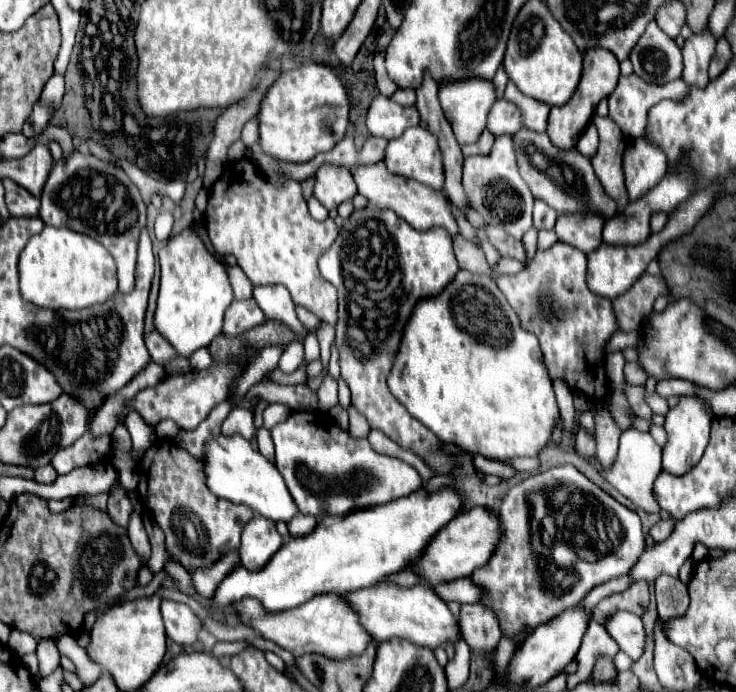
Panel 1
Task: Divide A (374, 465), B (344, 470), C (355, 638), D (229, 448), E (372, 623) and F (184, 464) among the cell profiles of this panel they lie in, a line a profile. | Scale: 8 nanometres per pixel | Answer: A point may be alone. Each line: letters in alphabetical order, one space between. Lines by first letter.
A B
C
D
E
F

